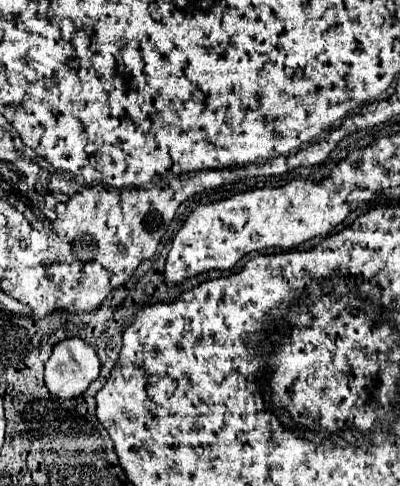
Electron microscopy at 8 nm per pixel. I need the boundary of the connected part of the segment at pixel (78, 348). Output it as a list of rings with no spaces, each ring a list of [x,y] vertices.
[[[81,337],[59,341],[45,363],[45,385],[61,397],[73,399],[81,395],[99,377],[99,357]]]

